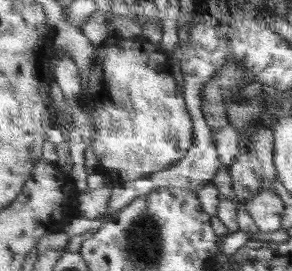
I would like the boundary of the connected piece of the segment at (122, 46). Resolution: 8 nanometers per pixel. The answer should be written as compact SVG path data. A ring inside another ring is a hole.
M114 31L108 35L104 45L94 45L94 55L86 73L80 71L82 95L78 101L86 115L92 117L92 151L96 155L96 165L106 171L104 177L112 185L136 181L148 175L160 175L160 171L176 167L188 155L188 149L194 143L196 131L194 119L188 113L186 93L174 81L170 57L158 49L158 45L152 45L146 39L124 39L118 35L118 31Z

